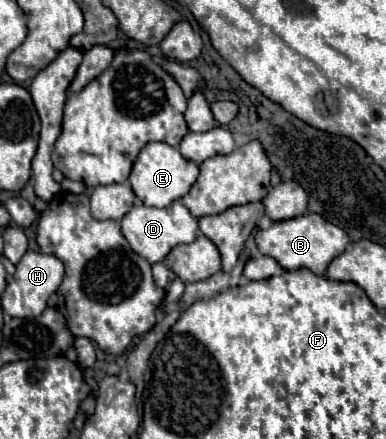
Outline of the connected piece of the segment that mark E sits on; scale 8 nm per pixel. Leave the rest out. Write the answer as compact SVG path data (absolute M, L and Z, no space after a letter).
M146 143L140 151L138 159L132 165L130 173L130 185L136 197L150 207L168 207L172 201L184 197L192 183L198 177L198 165L184 159L178 149L170 147L168 143Z

